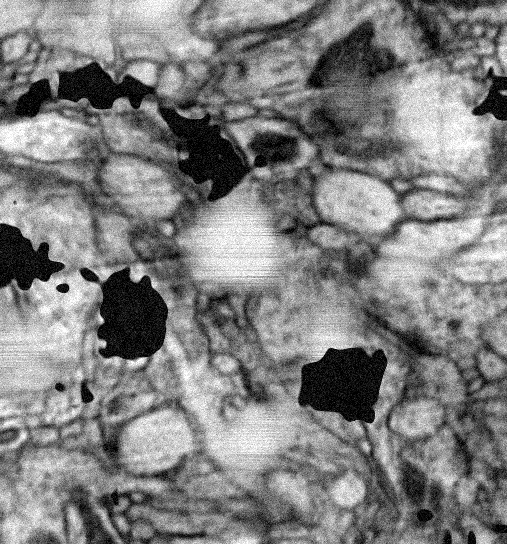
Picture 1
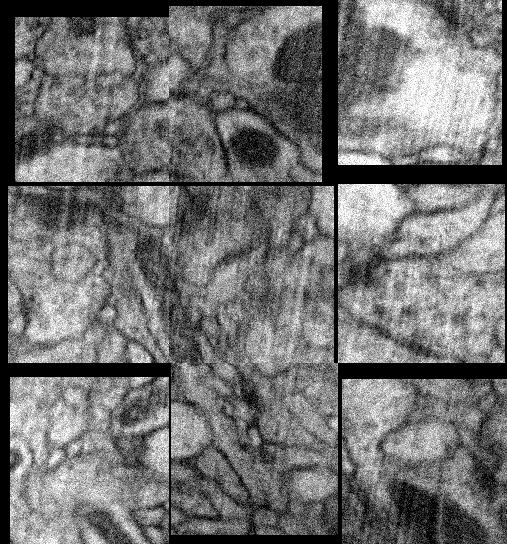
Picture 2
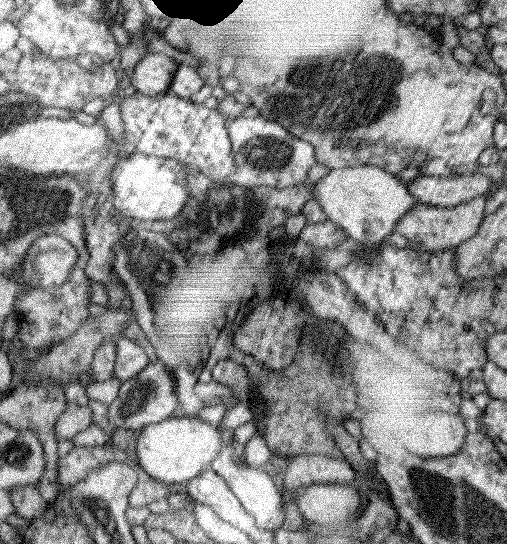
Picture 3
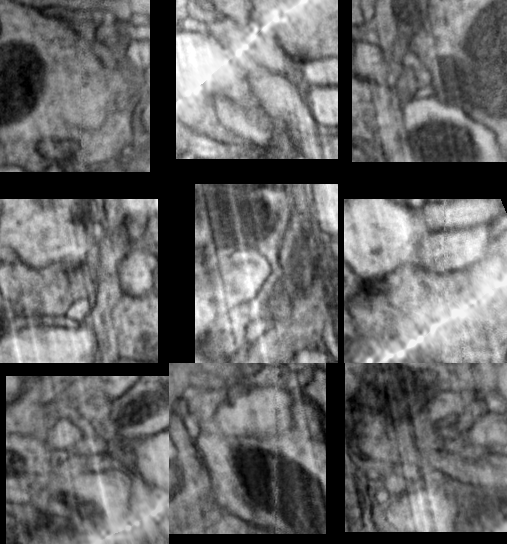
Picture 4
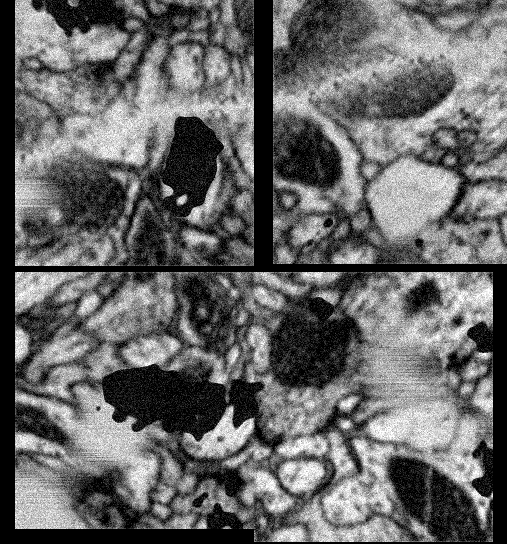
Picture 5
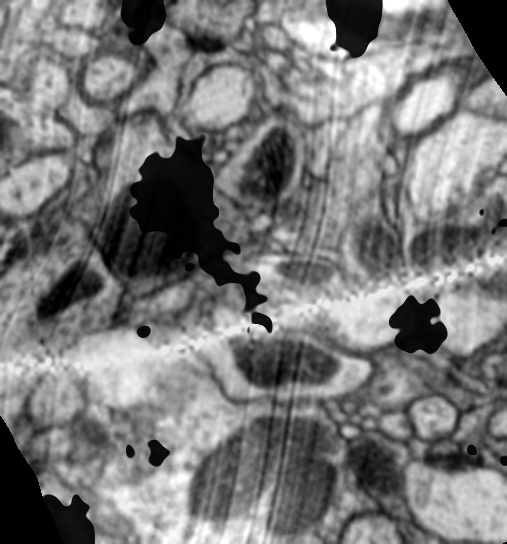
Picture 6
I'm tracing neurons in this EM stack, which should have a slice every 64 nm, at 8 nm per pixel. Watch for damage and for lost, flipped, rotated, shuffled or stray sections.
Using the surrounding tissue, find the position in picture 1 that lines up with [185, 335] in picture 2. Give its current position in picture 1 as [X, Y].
[195, 320]

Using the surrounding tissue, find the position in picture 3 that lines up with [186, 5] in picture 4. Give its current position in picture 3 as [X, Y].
[191, 388]

